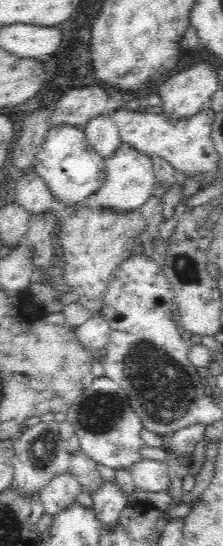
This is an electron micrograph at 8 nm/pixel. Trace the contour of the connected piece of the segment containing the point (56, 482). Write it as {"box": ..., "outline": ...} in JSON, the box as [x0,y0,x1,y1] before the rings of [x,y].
{"box":[40,470,82,516],"outline":[[[69,470],[55,474],[40,492],[45,514],[54,516],[75,503],[82,490],[79,480]]]}

